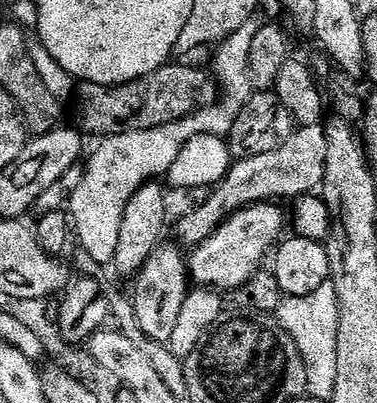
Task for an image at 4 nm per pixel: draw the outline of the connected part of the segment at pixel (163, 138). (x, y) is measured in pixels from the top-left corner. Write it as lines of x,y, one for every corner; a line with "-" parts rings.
250,20
216,47
215,60
213,66
211,65
212,73
221,85
216,106
208,106
183,120
175,120
159,128
106,137
105,146
94,152
93,159
84,167
83,184
67,207
68,213
73,213
71,226
75,231
75,238
77,234
91,261
112,263
116,259
119,230
123,228
125,209
129,201
139,192
141,186
157,180
160,174
161,177
168,175
171,164
175,164
175,156
183,152
183,144
187,144
187,140
195,140
195,136
204,134
214,134
217,138
229,135
235,120
255,93
249,69
252,41
255,40
257,27
258,25

